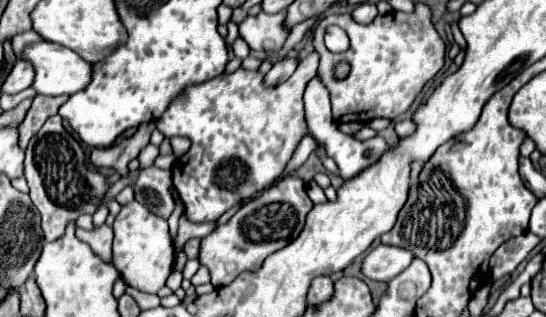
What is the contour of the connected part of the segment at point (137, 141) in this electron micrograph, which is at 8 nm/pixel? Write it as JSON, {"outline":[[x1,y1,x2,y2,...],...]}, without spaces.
{"outline":[[155,122,141,124,131,138,115,142,111,148,93,148,89,160,97,168,115,168,121,176,127,174,127,164,139,156,139,152,149,144,149,136,155,130]]}

